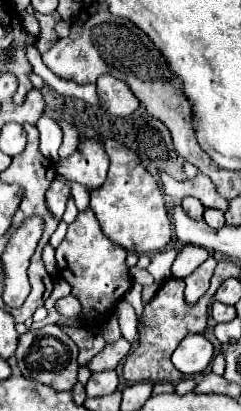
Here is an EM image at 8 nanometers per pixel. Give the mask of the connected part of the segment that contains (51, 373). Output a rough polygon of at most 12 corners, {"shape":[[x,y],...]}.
{"shape":[[45,325],[19,337],[23,375],[55,391],[77,383],[77,345]]}

